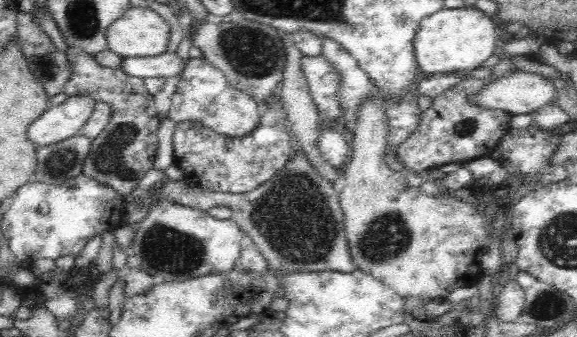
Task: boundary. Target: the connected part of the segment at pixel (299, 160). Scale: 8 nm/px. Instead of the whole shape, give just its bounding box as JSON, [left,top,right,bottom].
[124,145,354,274]

